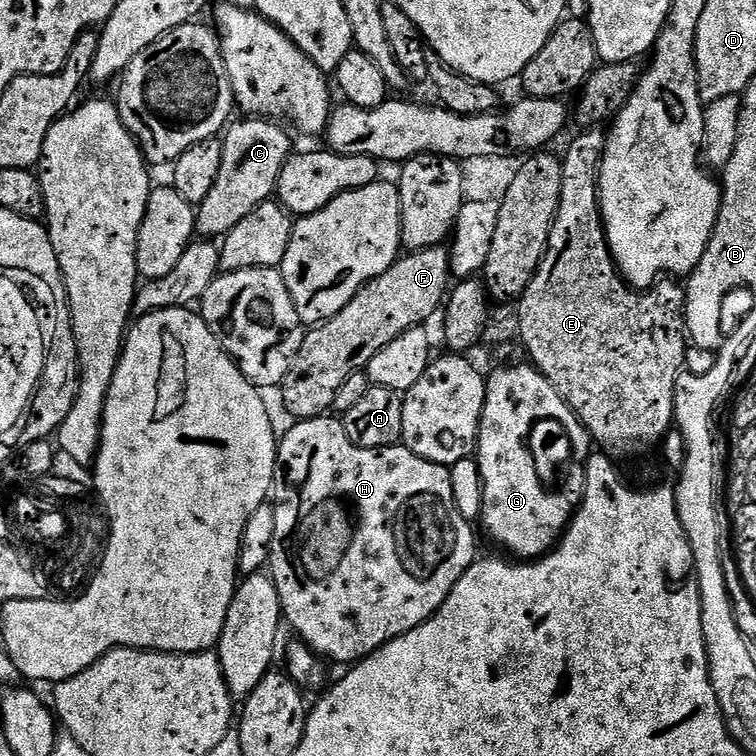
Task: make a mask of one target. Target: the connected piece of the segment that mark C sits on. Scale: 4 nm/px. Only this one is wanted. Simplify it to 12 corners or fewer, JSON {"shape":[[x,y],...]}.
{"shape":[[272,118],[223,133],[196,231],[227,236],[277,191],[294,152]]}

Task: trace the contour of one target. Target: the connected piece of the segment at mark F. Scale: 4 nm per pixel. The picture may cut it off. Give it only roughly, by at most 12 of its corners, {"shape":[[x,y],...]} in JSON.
{"shape":[[444,246],[412,250],[305,335],[282,385],[297,421],[450,292]]}

